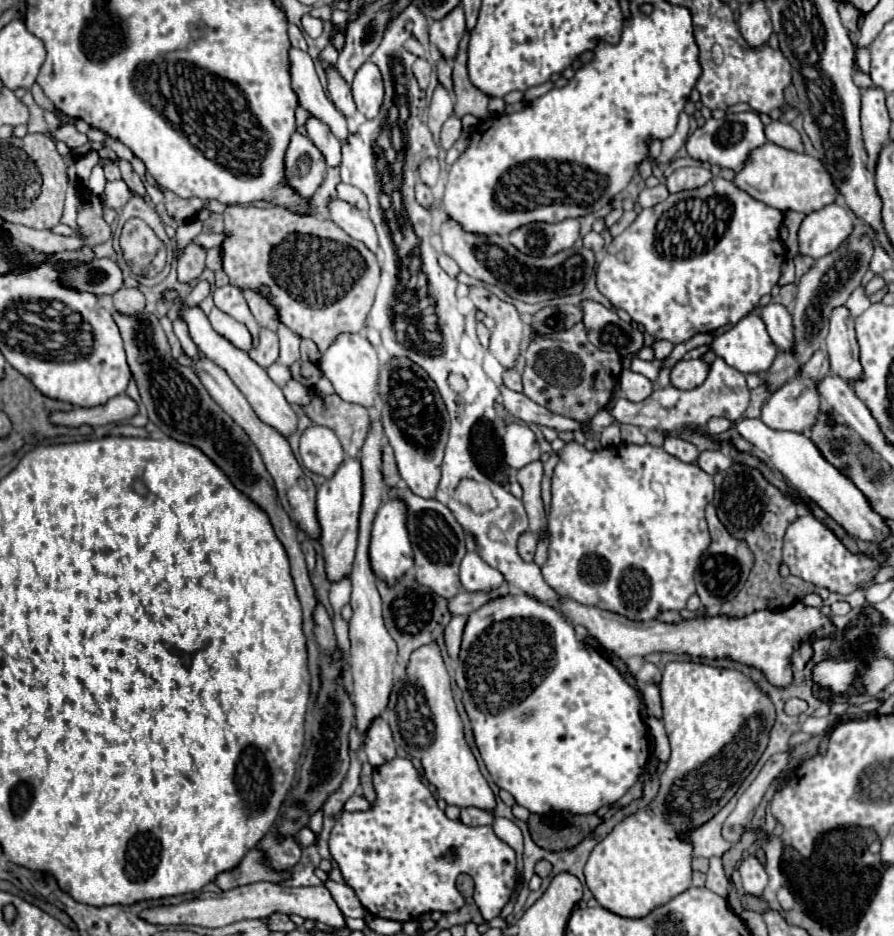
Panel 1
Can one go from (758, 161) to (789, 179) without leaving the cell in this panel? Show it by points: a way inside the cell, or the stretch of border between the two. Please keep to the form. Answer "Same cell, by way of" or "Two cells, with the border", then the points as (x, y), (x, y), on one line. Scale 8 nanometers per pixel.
Same cell, by way of (781, 172)

